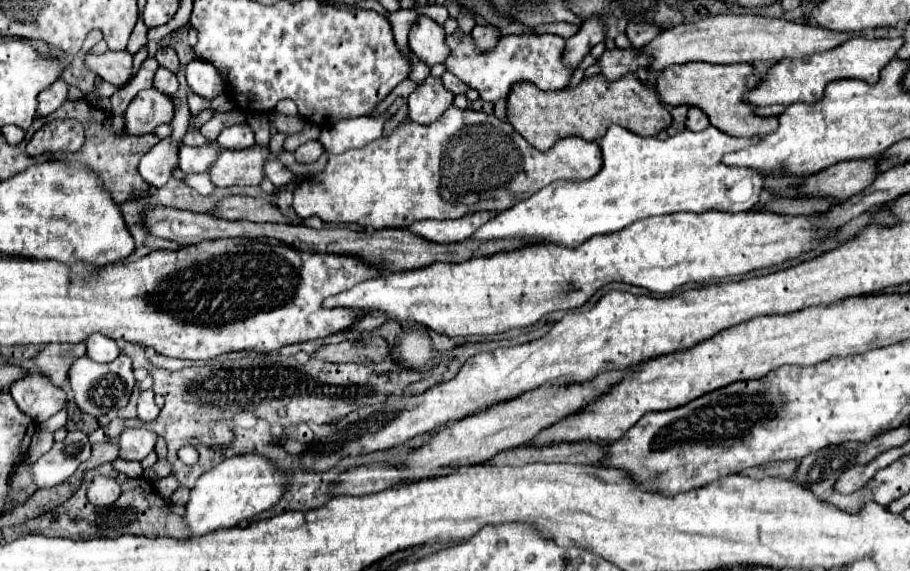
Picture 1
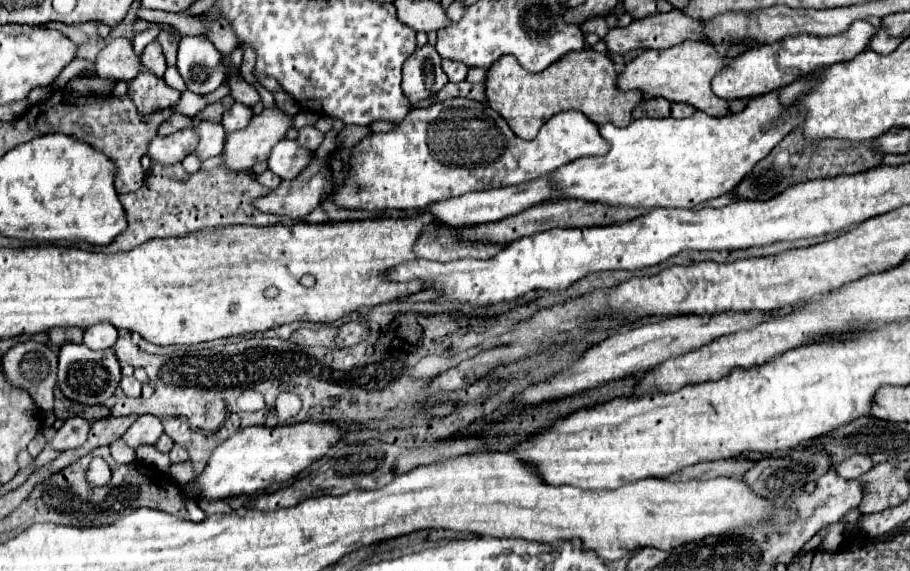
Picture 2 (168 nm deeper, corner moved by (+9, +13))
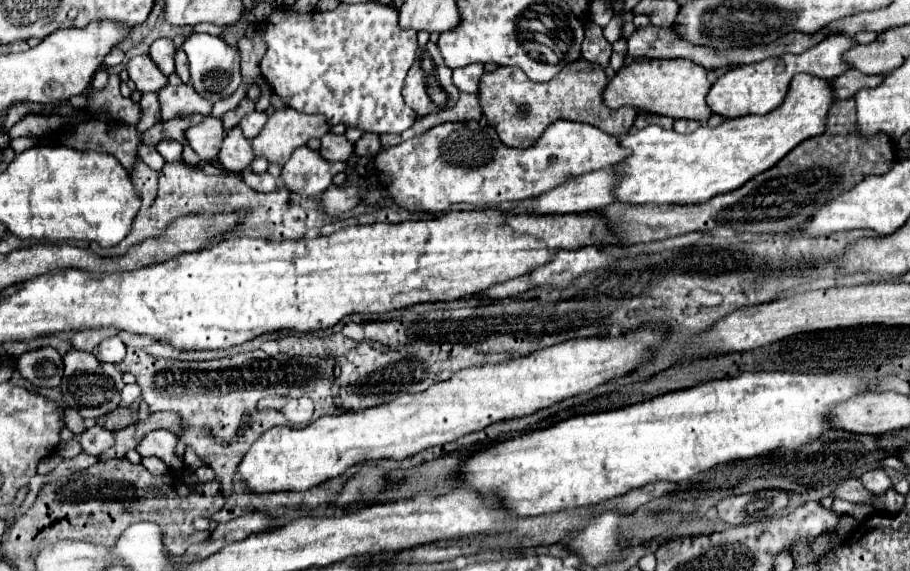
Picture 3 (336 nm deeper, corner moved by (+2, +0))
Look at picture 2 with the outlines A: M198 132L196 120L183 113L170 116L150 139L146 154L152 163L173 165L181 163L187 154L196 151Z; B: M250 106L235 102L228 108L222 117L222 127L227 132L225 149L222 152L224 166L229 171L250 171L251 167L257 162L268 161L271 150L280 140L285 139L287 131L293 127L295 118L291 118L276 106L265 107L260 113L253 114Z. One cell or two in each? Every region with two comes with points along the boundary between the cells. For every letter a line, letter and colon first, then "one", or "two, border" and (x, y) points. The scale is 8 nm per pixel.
A: two, border (195, 122), (191, 122), (187, 126), (168, 135), (155, 135)
B: two, border (254, 115), (245, 127), (227, 133)

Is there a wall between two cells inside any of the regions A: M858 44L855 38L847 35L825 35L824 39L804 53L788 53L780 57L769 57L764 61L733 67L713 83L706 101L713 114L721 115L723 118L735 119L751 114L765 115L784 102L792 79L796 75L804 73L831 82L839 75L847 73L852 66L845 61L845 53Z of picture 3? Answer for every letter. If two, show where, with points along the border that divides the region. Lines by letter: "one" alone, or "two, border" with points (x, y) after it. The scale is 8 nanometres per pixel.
A: one

